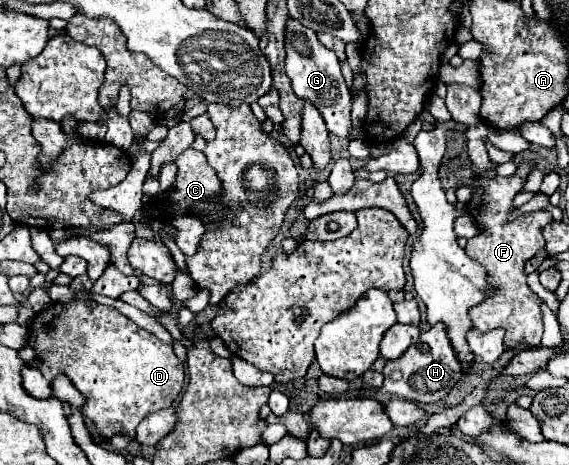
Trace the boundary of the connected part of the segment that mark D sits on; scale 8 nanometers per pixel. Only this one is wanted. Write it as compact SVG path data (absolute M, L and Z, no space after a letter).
M73 297L67 305L53 305L35 315L39 323L45 323L43 329L31 329L27 343L19 349L19 357L27 367L39 369L41 375L51 383L57 375L67 375L69 381L77 387L77 391L85 397L85 405L81 407L83 417L91 419L97 433L103 437L125 435L135 439L137 425L151 413L165 407L171 407L183 387L183 363L175 357L173 349L159 339L155 339L149 331L137 327L131 319L127 319L119 309L99 305L91 299Z

